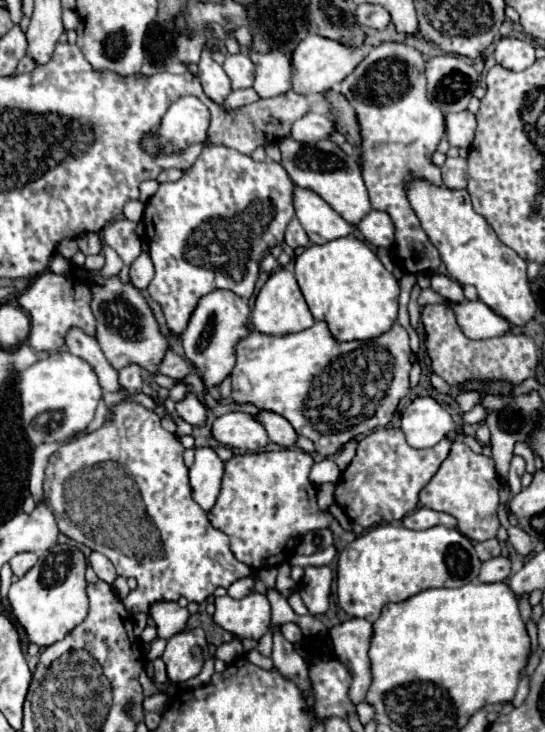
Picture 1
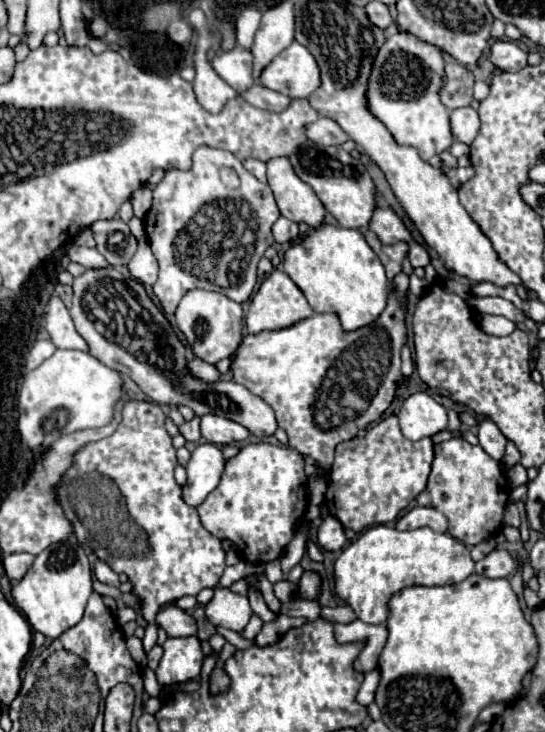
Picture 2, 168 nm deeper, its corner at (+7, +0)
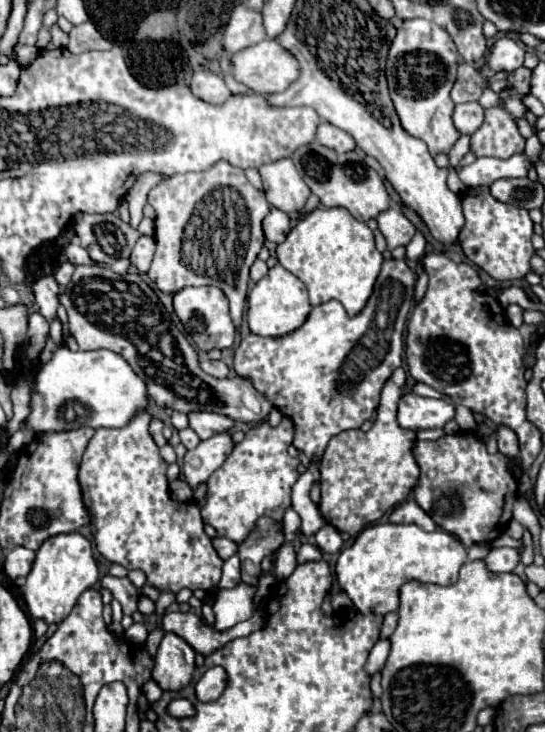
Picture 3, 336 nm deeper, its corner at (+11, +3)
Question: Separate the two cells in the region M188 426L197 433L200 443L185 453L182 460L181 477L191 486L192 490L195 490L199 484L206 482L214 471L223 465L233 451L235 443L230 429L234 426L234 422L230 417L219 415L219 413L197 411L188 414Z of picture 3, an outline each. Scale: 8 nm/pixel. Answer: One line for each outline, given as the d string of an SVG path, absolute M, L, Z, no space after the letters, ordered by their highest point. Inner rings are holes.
M197 411L188 414L188 426L199 436L199 440L207 440L218 433L230 432L234 426L233 419L219 413Z
M231 432L218 433L210 439L200 440L194 449L187 450L183 457L181 477L191 486L192 490L206 482L235 447Z

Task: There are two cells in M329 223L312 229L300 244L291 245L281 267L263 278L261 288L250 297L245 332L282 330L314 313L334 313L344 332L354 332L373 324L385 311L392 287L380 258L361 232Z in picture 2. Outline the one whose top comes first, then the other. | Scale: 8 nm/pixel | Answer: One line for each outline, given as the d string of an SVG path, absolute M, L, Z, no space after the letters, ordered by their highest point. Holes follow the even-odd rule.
M330 221L308 233L300 244L284 253L281 269L303 292L314 313L334 313L344 332L370 326L387 307L392 293L380 258L358 230L342 228Z
M275 267L263 279L261 288L250 297L249 310L244 315L245 332L259 334L263 331L282 330L314 314L314 310L309 306L303 292L299 290L284 270Z

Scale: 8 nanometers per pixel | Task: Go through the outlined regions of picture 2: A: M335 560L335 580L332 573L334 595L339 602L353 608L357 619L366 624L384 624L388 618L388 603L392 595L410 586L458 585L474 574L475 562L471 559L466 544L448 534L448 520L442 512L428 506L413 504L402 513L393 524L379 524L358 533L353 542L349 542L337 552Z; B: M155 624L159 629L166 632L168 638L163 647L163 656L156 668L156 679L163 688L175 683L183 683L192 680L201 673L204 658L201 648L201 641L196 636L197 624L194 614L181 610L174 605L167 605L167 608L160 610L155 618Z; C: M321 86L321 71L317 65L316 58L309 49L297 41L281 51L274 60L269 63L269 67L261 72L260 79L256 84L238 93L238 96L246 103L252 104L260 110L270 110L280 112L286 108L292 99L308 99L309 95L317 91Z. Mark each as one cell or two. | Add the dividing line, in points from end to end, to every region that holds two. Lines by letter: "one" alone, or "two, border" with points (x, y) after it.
A: two, border (392, 525), (401, 530), (428, 526), (435, 531), (447, 533)
B: two, border (195, 635), (181, 636), (168, 637)
C: two, border (257, 81), (287, 95), (291, 99)

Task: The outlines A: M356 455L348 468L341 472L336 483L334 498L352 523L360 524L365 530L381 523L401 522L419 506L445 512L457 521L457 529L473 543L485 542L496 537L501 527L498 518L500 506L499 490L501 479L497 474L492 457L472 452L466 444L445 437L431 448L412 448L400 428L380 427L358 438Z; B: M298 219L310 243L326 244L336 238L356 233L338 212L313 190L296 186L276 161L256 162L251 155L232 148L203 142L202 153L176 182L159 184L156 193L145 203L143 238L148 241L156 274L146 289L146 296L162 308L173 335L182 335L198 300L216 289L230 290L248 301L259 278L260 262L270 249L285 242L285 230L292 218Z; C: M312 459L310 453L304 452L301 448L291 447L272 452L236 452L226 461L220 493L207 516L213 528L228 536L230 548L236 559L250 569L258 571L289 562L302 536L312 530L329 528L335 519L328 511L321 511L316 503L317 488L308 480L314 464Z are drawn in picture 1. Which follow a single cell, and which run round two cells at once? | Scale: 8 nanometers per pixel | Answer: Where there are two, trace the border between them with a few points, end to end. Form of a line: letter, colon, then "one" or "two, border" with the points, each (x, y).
A: two, border (453, 441), (449, 452), (433, 476), (419, 492), (418, 502), (420, 505)
B: two, border (295, 185), (291, 193), (295, 216)
C: one

